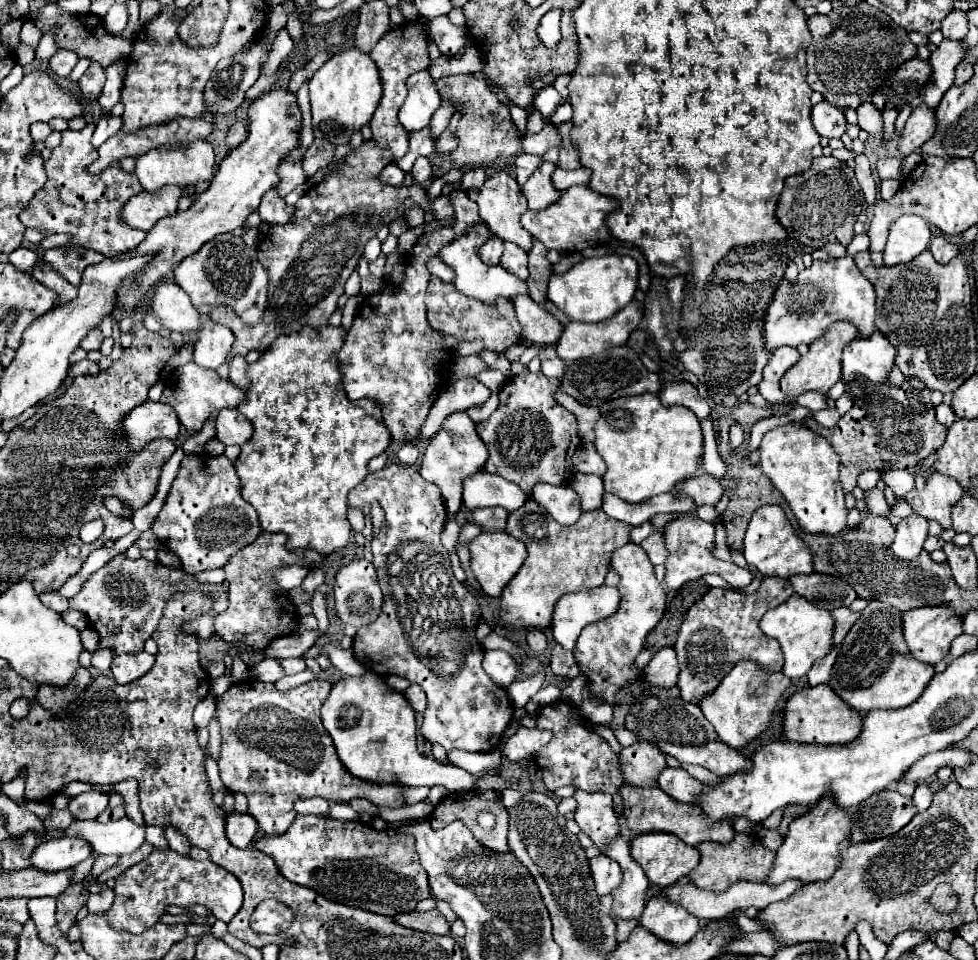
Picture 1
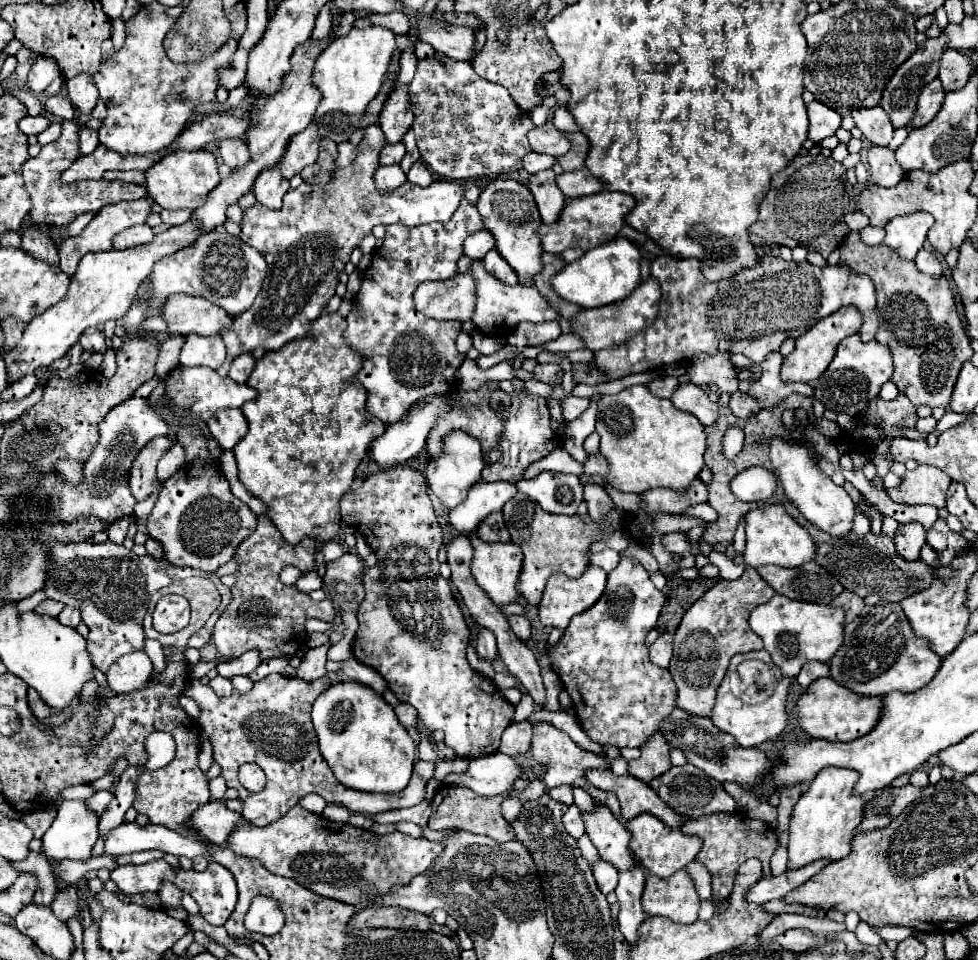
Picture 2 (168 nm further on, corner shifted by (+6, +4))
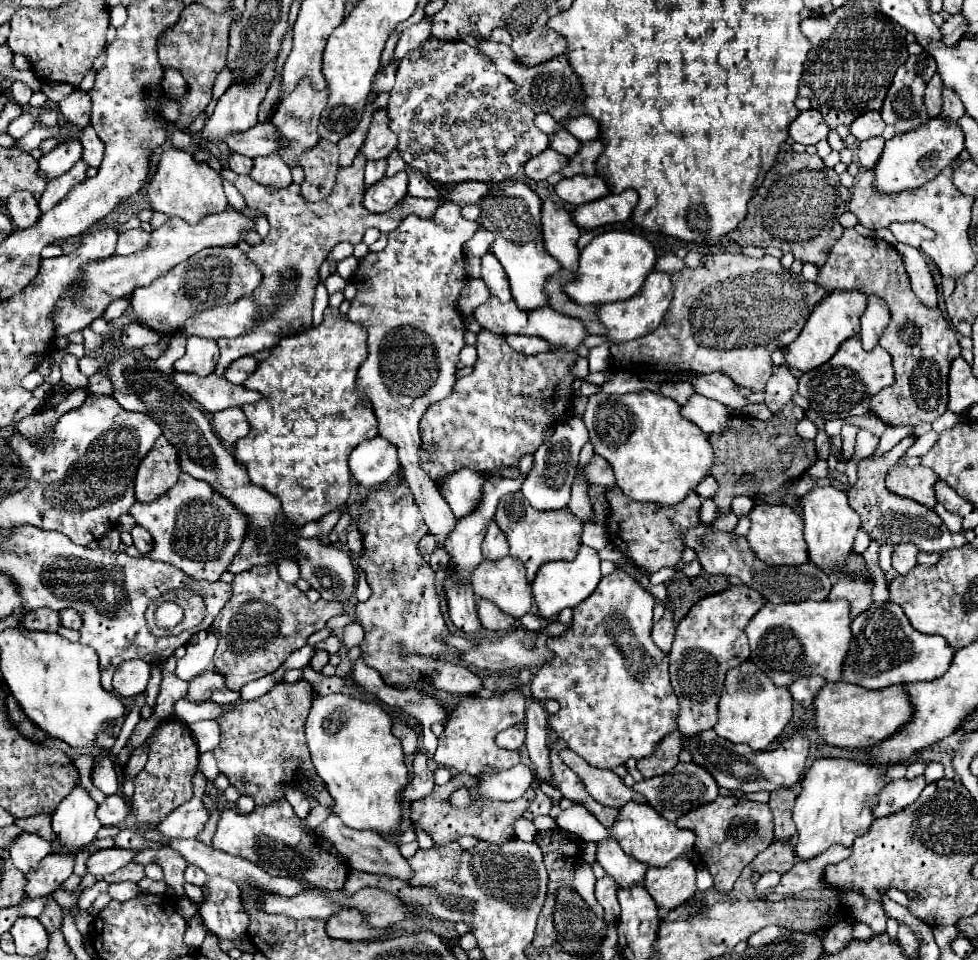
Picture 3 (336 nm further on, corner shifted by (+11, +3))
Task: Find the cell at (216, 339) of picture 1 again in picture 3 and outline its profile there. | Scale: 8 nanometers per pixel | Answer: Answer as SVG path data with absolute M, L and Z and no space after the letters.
M187 337L187 353L173 363L173 369L179 373L195 373L205 377L213 373L219 359L219 347L211 339Z

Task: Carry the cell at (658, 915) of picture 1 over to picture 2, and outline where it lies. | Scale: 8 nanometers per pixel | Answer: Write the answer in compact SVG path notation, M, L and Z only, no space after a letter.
M678 870L670 878L646 878L642 894L642 908L648 916L664 916L678 924L692 924L698 920L700 898L692 878Z

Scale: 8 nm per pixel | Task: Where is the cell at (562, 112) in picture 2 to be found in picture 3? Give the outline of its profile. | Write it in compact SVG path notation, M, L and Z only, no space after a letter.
M591 115L573 117L565 123L565 129L579 141L593 141L599 137L599 123Z

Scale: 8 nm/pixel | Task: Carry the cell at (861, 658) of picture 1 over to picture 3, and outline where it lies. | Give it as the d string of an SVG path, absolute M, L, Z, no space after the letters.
M873 603L867 611L853 619L851 629L857 631L849 655L843 665L843 681L865 689L885 689L899 683L931 681L943 675L953 661L953 647L941 635L925 635L913 629L897 603Z

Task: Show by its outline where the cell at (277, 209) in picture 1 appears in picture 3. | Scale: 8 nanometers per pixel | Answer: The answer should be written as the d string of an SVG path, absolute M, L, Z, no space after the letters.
M277 155L257 157L255 167L251 171L251 179L267 187L281 189L291 185L291 171L287 163L281 163L281 159L277 159Z

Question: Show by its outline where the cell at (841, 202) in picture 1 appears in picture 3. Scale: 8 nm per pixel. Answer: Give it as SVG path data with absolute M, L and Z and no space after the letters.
M781 151L757 195L749 201L747 217L727 237L741 247L773 245L783 253L793 253L801 263L821 267L833 243L843 235L839 215L847 211L847 203L849 189L839 183L839 175L833 169L823 165L819 155Z

